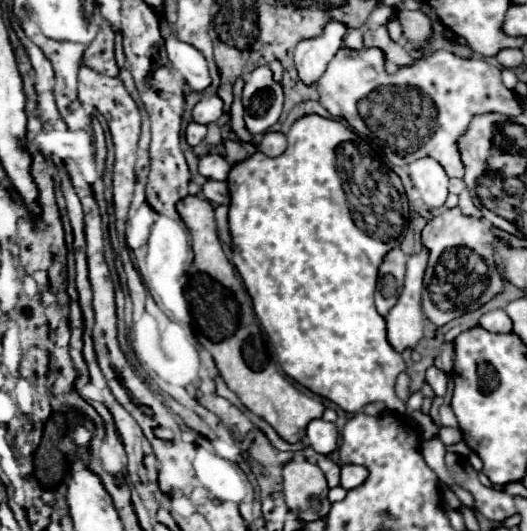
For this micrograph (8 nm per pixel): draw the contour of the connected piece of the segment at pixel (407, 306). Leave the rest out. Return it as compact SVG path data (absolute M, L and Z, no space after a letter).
M422 248L418 254L412 254L406 268L404 278L404 290L396 302L396 306L386 316L388 324L388 340L398 348L398 352L404 352L406 348L412 348L418 344L424 332L424 314L420 306L422 296L422 278L428 264L430 252Z

